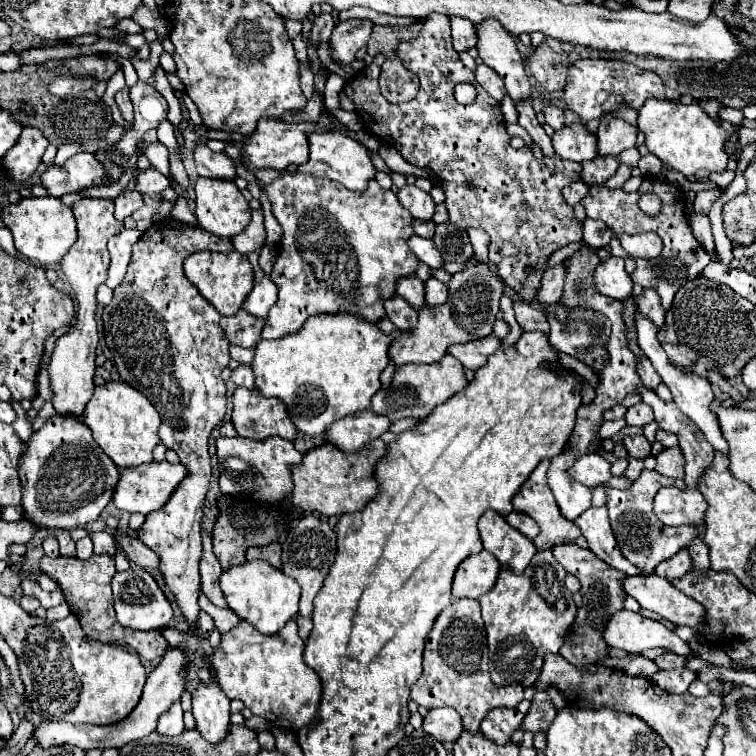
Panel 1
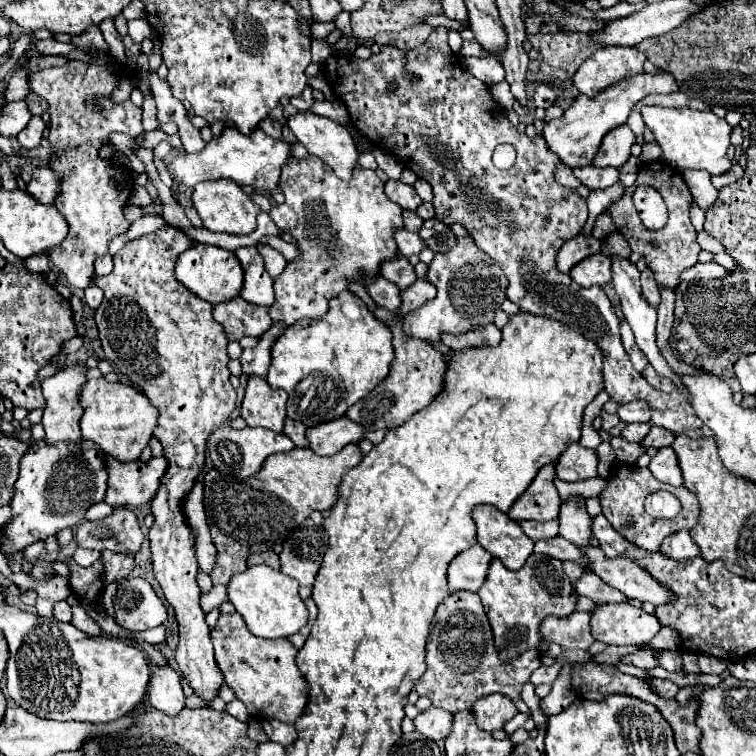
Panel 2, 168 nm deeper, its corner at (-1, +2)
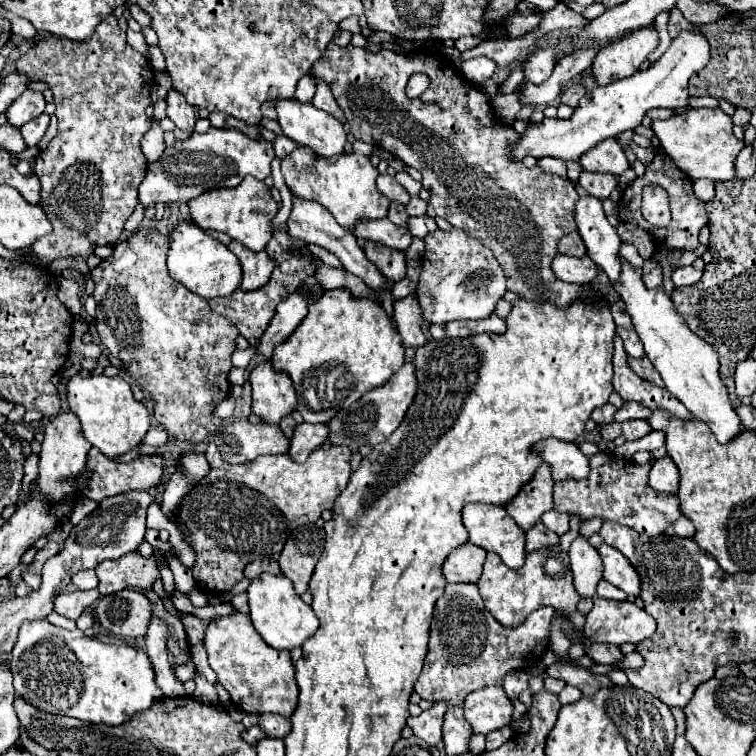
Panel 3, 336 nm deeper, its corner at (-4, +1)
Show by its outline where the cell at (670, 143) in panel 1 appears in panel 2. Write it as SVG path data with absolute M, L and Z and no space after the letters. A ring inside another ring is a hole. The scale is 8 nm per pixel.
M643 107L641 115L663 149L665 161L675 169L703 169L711 175L721 175L731 169L733 163L727 157L731 125L725 119L719 119L711 111L697 111L691 107Z

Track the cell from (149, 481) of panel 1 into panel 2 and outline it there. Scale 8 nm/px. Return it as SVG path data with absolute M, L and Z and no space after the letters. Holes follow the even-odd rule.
M105 457L105 463L109 469L105 503L111 507L149 505L169 467L169 461L163 457L149 461L113 461L113 457Z

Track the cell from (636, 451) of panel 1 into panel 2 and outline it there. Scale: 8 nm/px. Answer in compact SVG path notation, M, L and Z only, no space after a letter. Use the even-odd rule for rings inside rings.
M631 423L623 429L621 435L631 443L641 443L645 439L645 435L649 433L649 429L651 429L649 423Z

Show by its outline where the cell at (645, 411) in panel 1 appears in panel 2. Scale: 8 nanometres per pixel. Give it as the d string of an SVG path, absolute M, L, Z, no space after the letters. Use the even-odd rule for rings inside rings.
M631 401L619 407L617 415L625 423L649 423L651 421L651 409L647 401Z

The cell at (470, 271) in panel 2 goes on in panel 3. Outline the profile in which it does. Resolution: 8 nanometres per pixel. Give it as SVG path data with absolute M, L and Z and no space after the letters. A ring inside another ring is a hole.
M460 228L436 230L424 238L426 252L422 256L422 274L416 288L416 298L420 302L422 314L432 324L446 324L452 320L484 320L488 318L496 302L506 292L506 276L480 240L468 236Z

